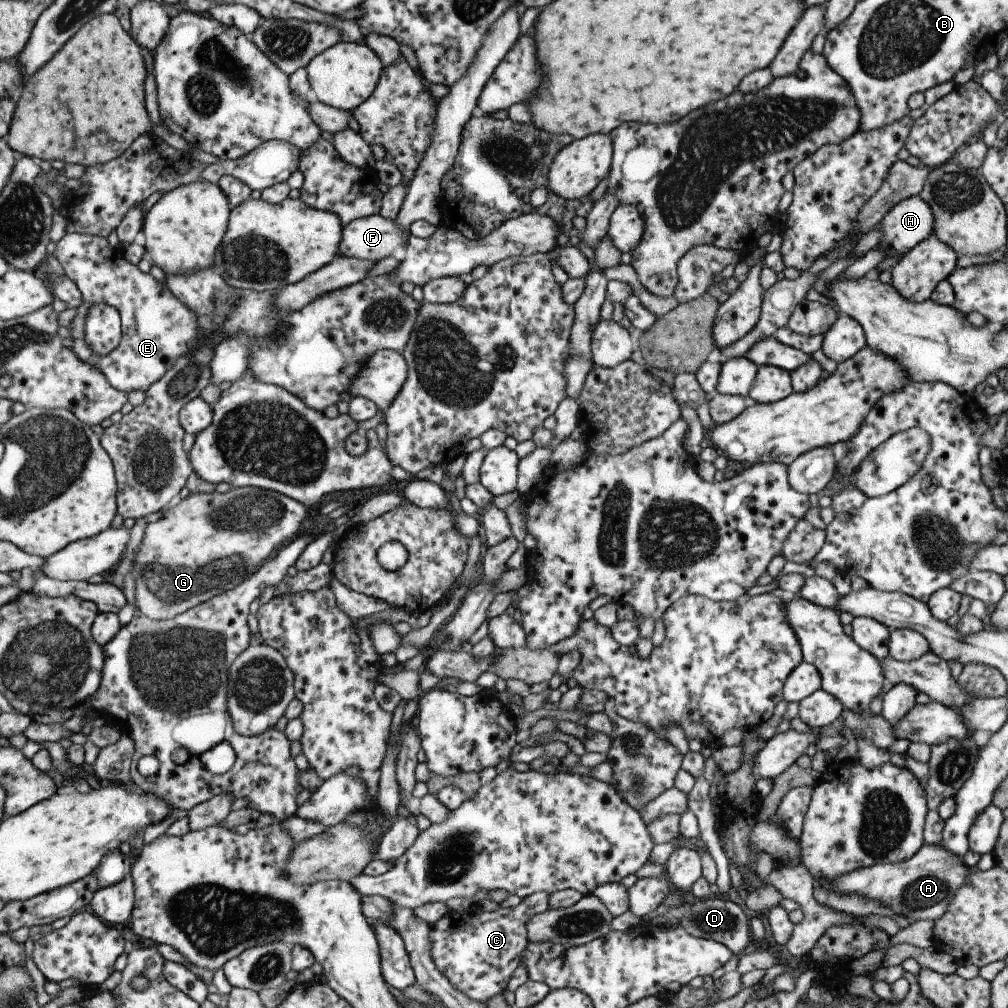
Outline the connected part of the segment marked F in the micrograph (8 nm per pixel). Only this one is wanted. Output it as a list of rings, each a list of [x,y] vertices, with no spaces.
[[[379,214],[361,217],[359,220],[352,220],[349,224],[342,226],[336,254],[341,257],[373,259],[374,261],[381,260],[391,254],[399,256],[410,236],[409,230],[400,229],[398,225],[394,224],[394,220],[384,219]]]

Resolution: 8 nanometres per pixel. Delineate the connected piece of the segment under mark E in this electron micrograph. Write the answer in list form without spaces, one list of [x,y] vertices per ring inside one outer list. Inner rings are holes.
[[[65,233],[55,244],[54,257],[64,270],[65,277],[73,283],[80,292],[81,304],[77,314],[70,322],[70,338],[73,346],[70,348],[80,361],[99,368],[107,382],[117,390],[128,393],[131,390],[145,392],[156,380],[159,380],[168,368],[183,355],[192,350],[196,344],[198,328],[196,314],[187,308],[167,290],[167,287],[157,281],[150,273],[139,271],[137,265],[129,263],[122,254],[122,249],[111,248],[105,237],[96,237],[85,233]],[[103,303],[115,308],[120,316],[120,333],[118,345],[105,356],[95,356],[90,346],[84,341],[84,322],[86,311],[91,305]]]

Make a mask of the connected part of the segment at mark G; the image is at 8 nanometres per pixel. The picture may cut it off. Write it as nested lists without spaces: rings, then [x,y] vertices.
[[[233,487],[225,493],[190,492],[175,506],[165,508],[162,517],[148,523],[130,567],[137,613],[153,620],[170,619],[212,596],[237,586],[283,543],[299,533],[306,507],[284,494],[257,487]]]

